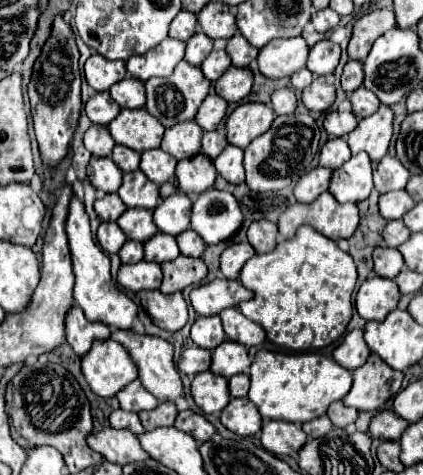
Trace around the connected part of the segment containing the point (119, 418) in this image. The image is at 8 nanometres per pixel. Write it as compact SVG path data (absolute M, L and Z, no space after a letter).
M117 409L117 411L111 413L109 423L111 423L111 427L115 427L115 429L129 429L129 431L133 431L135 435L143 433L143 425L141 425L137 413L123 413L123 409Z

